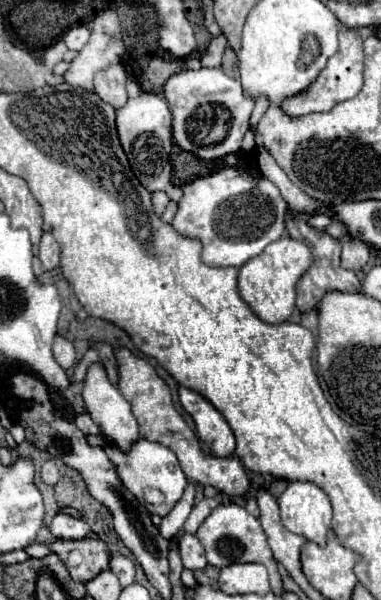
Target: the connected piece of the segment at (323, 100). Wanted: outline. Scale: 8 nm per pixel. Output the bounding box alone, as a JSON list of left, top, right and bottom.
[281,30,363,116]

